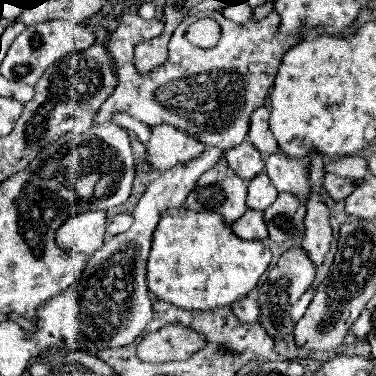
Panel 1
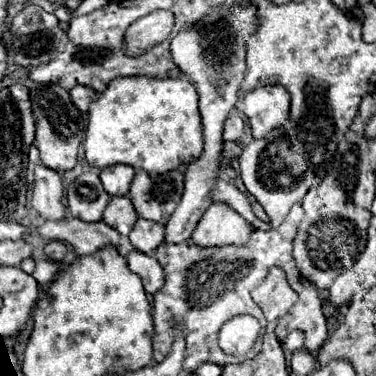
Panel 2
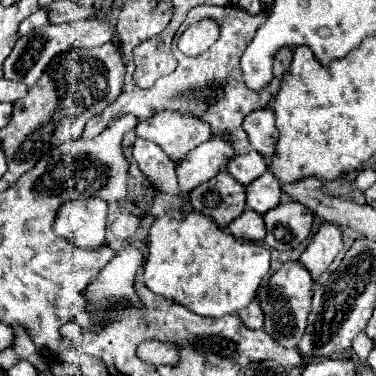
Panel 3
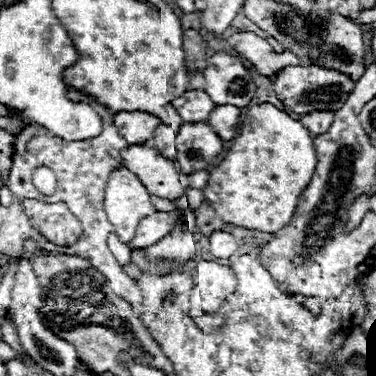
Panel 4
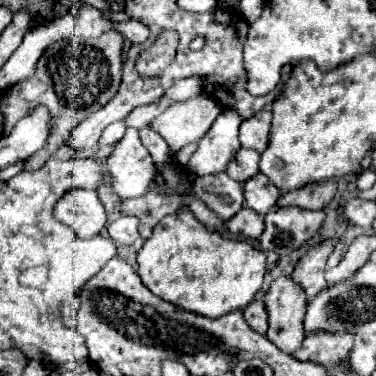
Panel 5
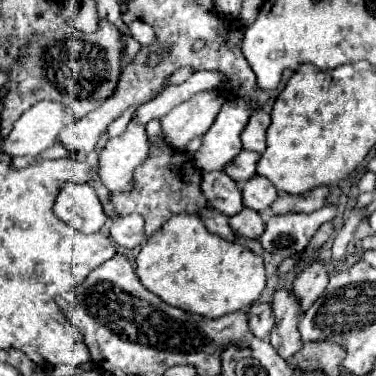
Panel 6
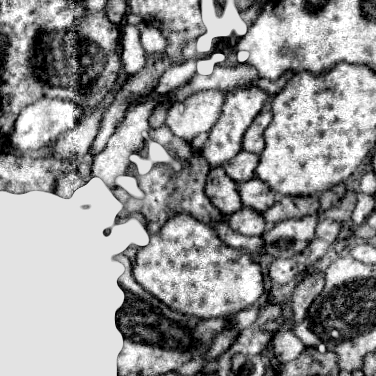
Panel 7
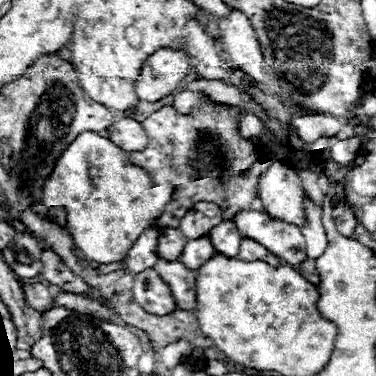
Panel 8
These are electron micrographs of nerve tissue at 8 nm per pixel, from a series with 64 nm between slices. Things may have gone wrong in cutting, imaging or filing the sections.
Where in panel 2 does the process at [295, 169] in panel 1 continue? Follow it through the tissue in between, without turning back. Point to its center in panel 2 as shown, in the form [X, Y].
[85, 238]

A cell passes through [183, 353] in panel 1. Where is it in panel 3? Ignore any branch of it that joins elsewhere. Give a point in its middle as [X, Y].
[156, 352]

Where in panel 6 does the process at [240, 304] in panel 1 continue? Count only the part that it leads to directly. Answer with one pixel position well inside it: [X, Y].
[260, 317]

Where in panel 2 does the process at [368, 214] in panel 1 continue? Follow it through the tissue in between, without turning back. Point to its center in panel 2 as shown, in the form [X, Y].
[4, 252]

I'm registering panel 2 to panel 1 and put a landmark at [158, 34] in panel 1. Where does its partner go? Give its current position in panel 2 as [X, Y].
[279, 316]

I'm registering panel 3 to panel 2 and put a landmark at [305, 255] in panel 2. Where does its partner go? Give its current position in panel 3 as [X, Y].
[107, 82]

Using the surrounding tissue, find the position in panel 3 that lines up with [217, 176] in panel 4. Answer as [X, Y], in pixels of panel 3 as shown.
[192, 220]

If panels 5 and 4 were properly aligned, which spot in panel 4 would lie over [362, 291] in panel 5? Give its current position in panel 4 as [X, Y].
[299, 10]

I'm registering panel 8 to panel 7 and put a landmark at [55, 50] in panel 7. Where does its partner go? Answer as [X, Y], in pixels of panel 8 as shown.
[305, 47]

